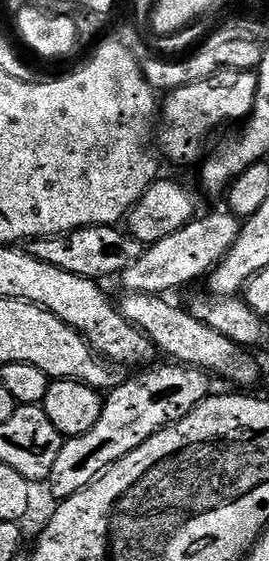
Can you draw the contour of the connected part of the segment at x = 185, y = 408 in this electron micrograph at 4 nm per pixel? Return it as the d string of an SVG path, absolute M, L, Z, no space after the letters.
M154 365L149 368L147 375L138 375L127 378L126 382L115 387L113 391L105 396L100 413L100 421L88 429L88 433L67 438L60 449L60 457L56 457L56 465L52 465L52 473L48 480L48 488L55 495L55 500L61 501L80 493L89 483L100 478L102 474L113 463L118 463L132 449L144 445L148 437L152 437L157 431L163 431L165 427L171 427L174 423L179 423L196 405L200 405L211 394L211 376L207 372L197 367L185 367L182 365L169 365L170 367L158 367Z

